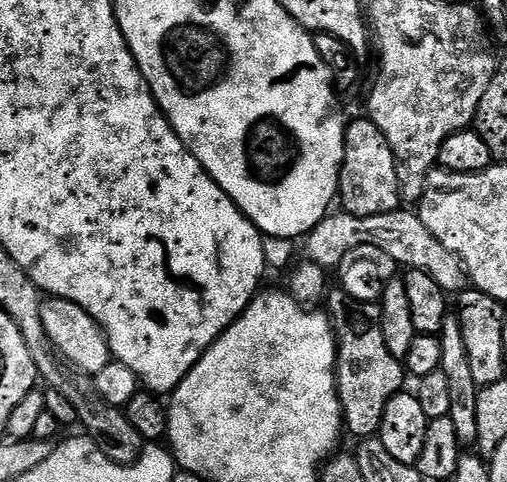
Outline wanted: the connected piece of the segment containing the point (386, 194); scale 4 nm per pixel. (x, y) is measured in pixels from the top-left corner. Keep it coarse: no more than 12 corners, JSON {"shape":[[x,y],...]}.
{"shape":[[361,116],[345,127],[339,202],[383,216],[402,205],[387,136]]}

